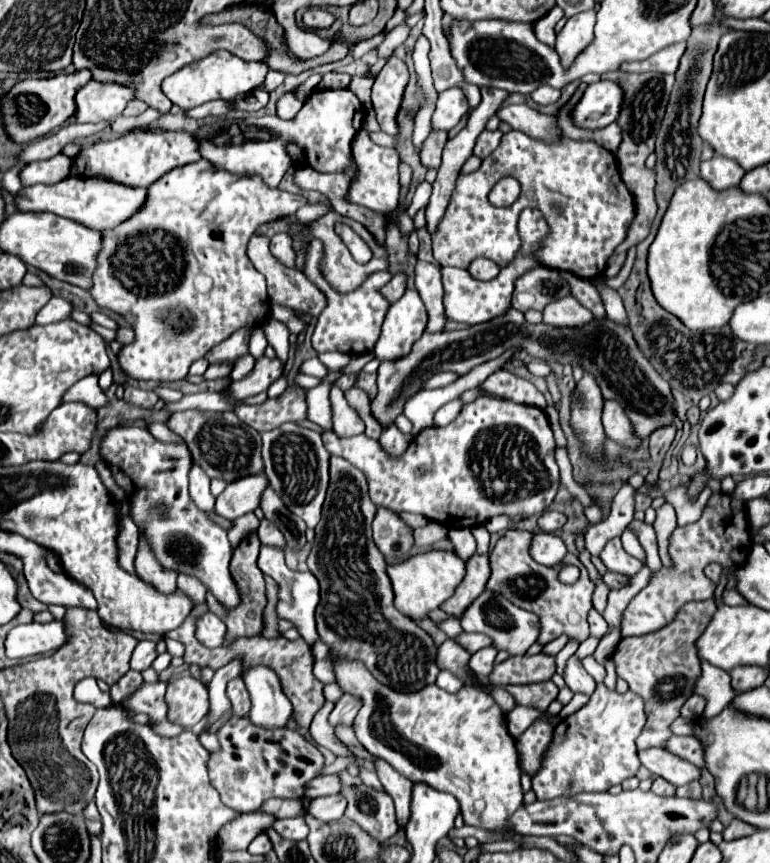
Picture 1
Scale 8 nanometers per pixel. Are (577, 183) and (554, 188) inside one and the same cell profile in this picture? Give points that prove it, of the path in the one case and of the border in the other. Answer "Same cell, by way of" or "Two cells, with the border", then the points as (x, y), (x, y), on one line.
Same cell, by way of (562, 181)

